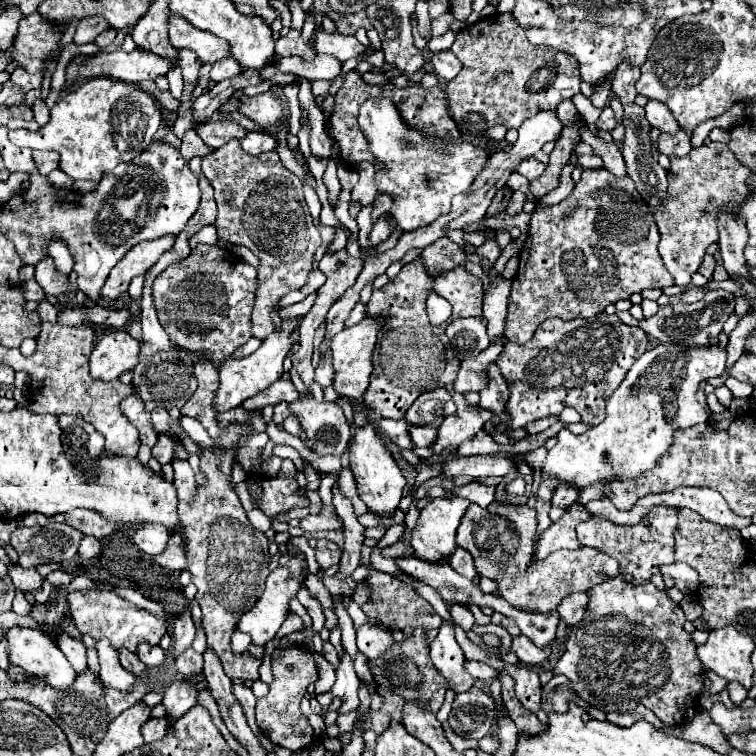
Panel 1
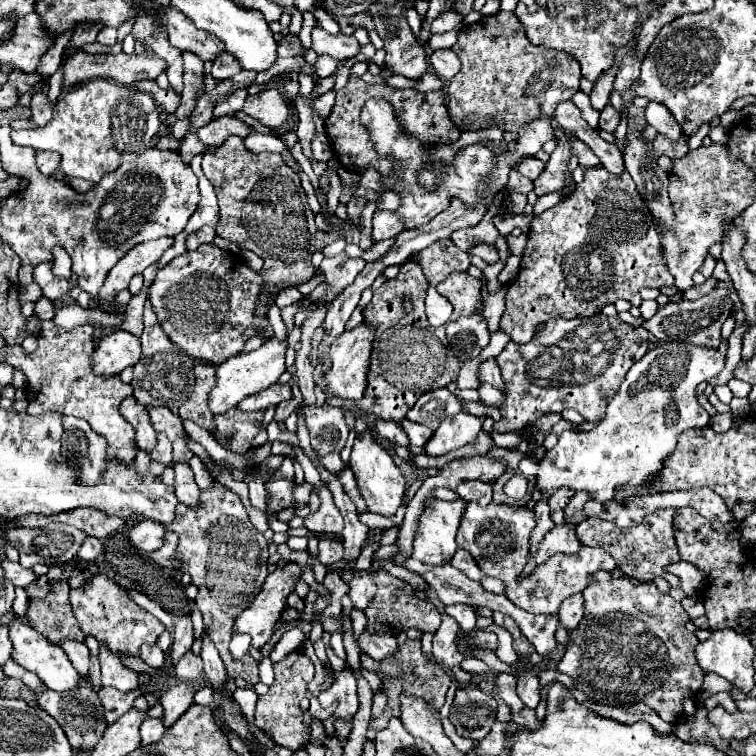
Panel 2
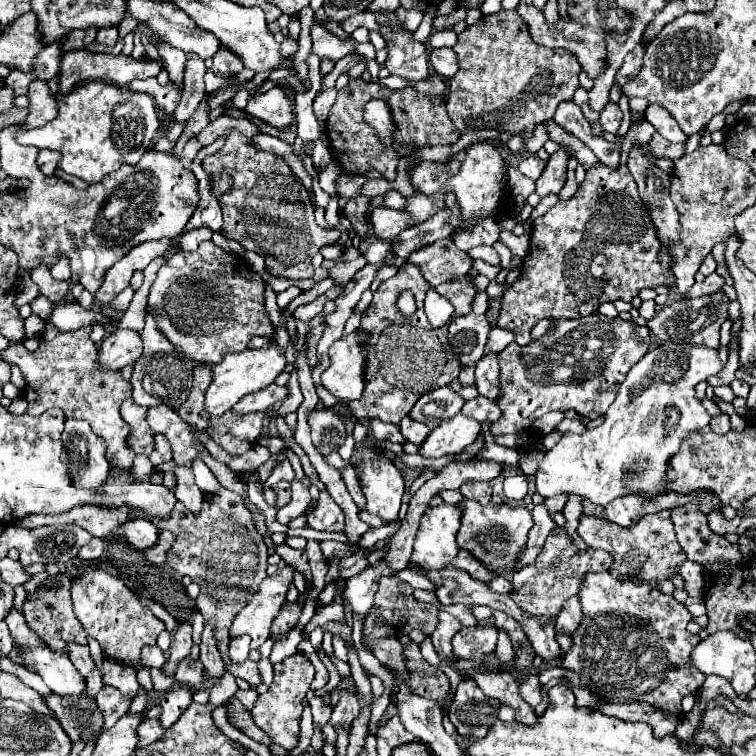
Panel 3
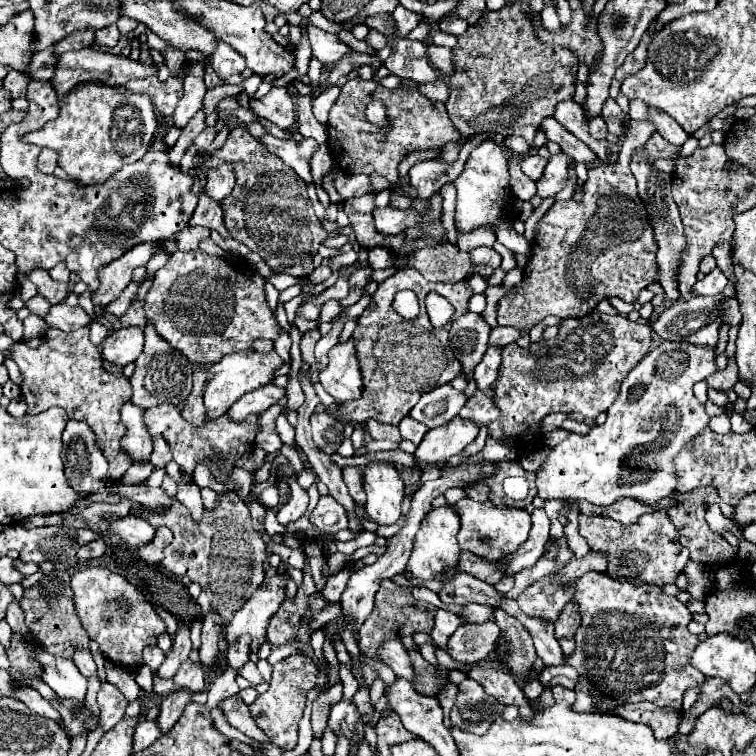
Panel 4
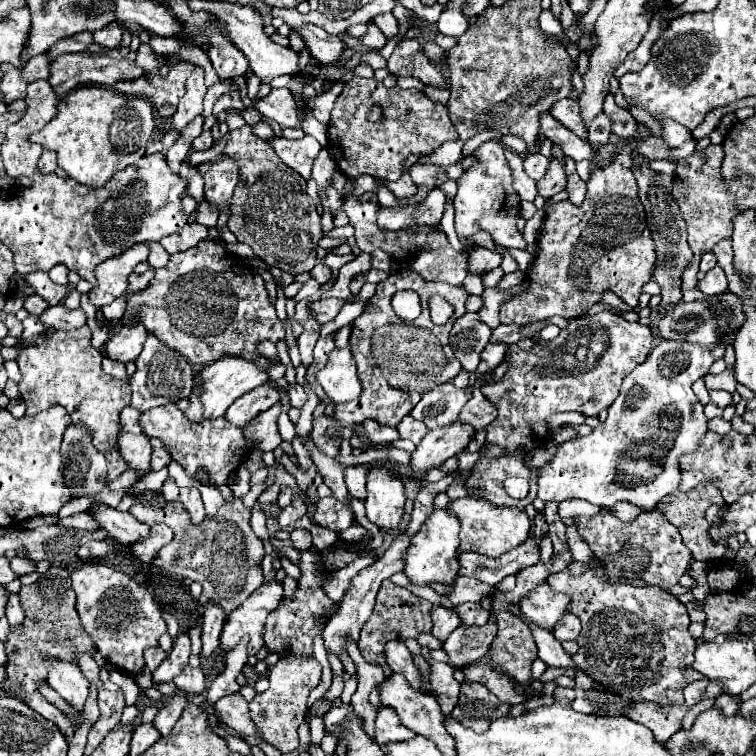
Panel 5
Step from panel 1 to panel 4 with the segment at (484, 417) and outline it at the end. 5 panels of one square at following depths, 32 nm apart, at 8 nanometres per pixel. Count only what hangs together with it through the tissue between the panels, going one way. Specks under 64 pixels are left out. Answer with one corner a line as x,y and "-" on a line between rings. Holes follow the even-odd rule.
456,416
456,420
450,420
448,424
442,424
440,428
430,430
416,450
418,464
436,464
438,460
460,454
476,438
478,430
480,426
476,422
460,416

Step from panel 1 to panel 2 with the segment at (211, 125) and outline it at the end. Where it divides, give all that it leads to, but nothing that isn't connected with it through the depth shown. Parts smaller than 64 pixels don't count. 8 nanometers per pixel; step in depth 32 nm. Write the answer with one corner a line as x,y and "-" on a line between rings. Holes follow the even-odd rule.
222,116
222,118
216,118
212,122
208,122
204,128
198,130
198,138
206,144
206,146
220,146
222,142
228,140
228,136
240,136
240,138
246,138
250,134
250,128
232,118
232,116

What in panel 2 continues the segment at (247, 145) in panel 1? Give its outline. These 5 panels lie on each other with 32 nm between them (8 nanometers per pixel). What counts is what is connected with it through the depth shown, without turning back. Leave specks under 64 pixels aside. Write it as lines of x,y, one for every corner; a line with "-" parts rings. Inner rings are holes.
252,132
250,136
244,138
244,148
248,148
248,152
284,152
284,142
280,142
278,136
272,136
272,134
258,134
258,132

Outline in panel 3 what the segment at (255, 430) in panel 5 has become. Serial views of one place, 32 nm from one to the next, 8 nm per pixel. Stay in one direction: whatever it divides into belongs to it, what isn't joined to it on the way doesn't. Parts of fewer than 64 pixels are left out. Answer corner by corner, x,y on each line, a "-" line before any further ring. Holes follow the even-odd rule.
266,436
262,442
260,442
262,446
266,446
272,454
280,454
280,452
284,452
284,450
288,450
288,446
280,440
280,438
270,438
270,436

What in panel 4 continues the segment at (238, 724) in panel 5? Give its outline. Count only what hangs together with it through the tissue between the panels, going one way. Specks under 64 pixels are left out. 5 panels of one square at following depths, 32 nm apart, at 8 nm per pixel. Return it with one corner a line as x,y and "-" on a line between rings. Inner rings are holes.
238,696
226,698
226,700
220,704
220,708
224,710
226,720
228,720
234,728
238,728
240,732
244,732
246,736
250,736
250,738
256,740
256,742
264,744
269,742
268,736
266,736
266,734
256,726
256,722
250,718
248,706
246,706

